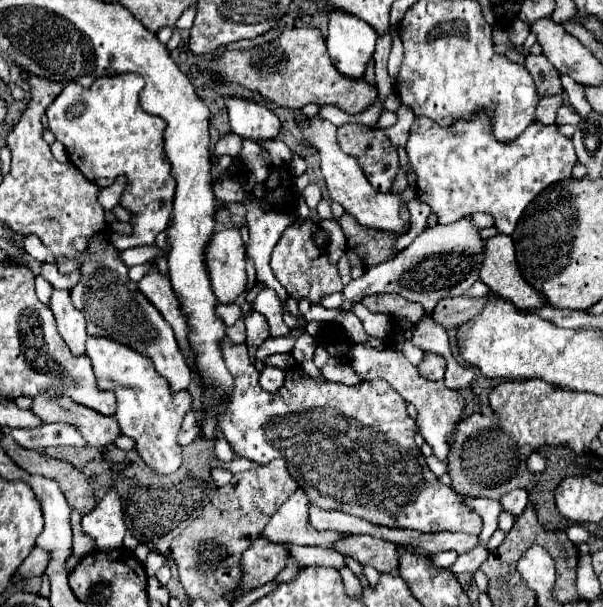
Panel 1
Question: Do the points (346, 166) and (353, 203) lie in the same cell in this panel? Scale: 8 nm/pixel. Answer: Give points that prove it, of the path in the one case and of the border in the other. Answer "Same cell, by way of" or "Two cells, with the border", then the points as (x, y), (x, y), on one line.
Same cell, by way of (354, 201)

